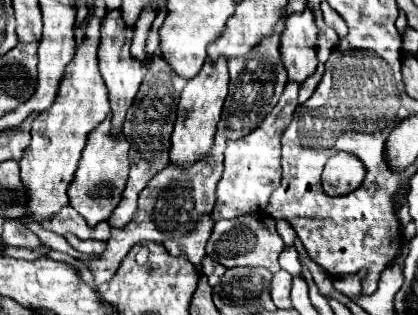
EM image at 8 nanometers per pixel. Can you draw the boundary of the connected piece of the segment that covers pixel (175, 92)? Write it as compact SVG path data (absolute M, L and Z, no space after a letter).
M158 56L152 58L152 62L146 68L146 76L142 80L142 86L136 94L136 100L132 102L128 116L126 116L126 122L124 122L124 136L132 146L132 150L130 150L130 178L128 178L128 184L122 192L120 204L116 206L112 216L108 218L108 224L112 228L124 228L132 220L140 190L148 184L148 180L158 170L168 166L170 134L172 134L174 120L176 120L178 98L180 98L180 92L184 86L186 86L186 82L180 80L180 76L176 76L176 74L158 74Z

